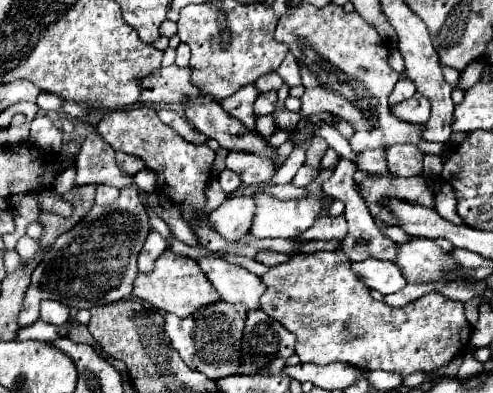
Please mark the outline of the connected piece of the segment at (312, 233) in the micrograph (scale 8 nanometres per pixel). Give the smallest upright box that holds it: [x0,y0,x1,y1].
[294,215,346,242]

